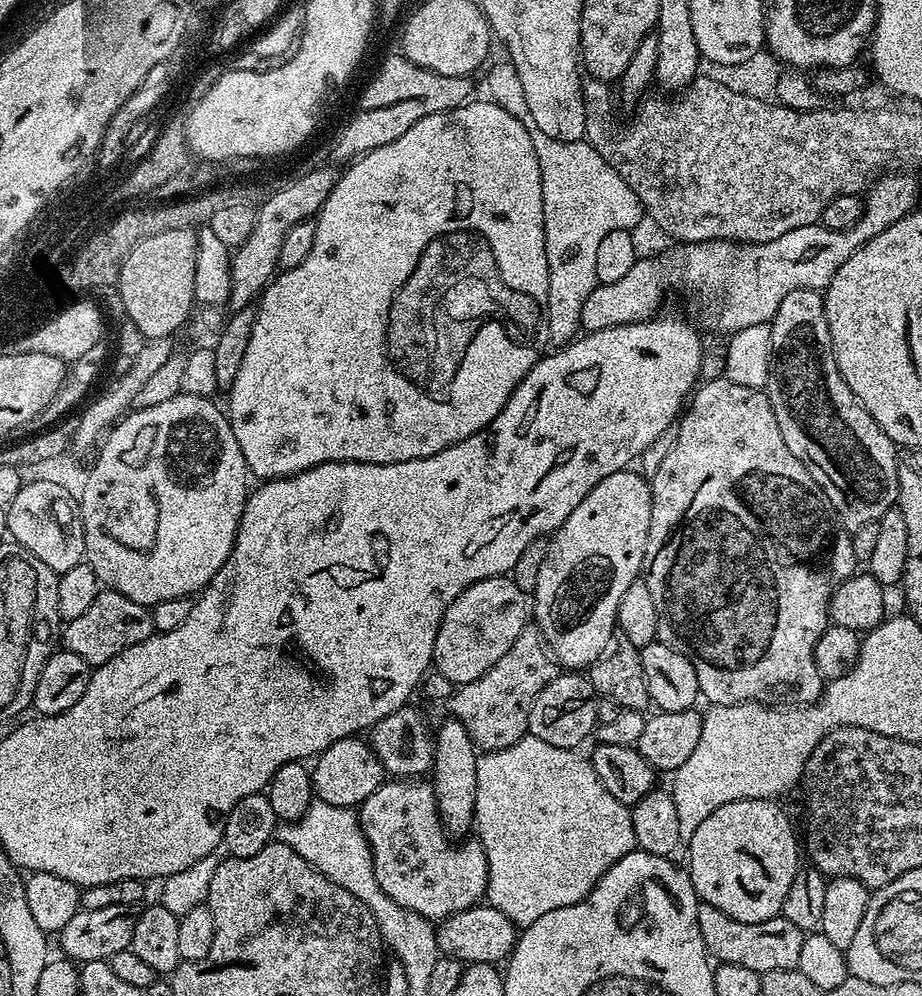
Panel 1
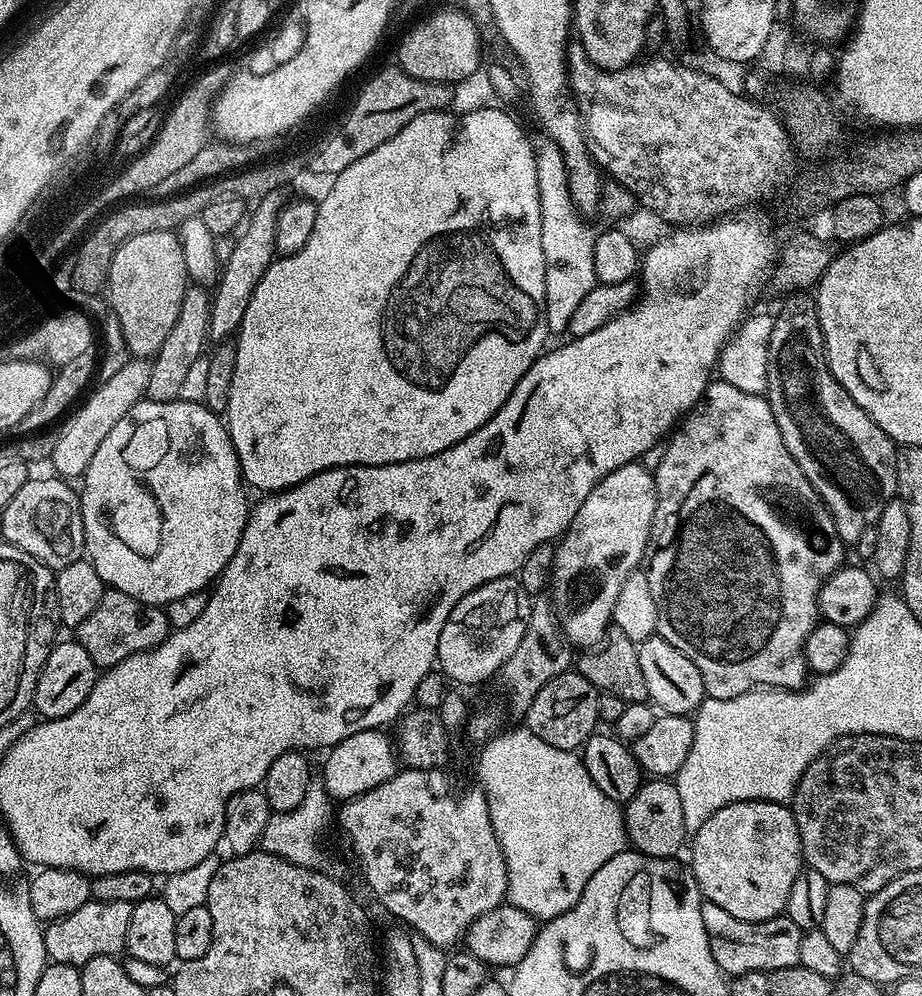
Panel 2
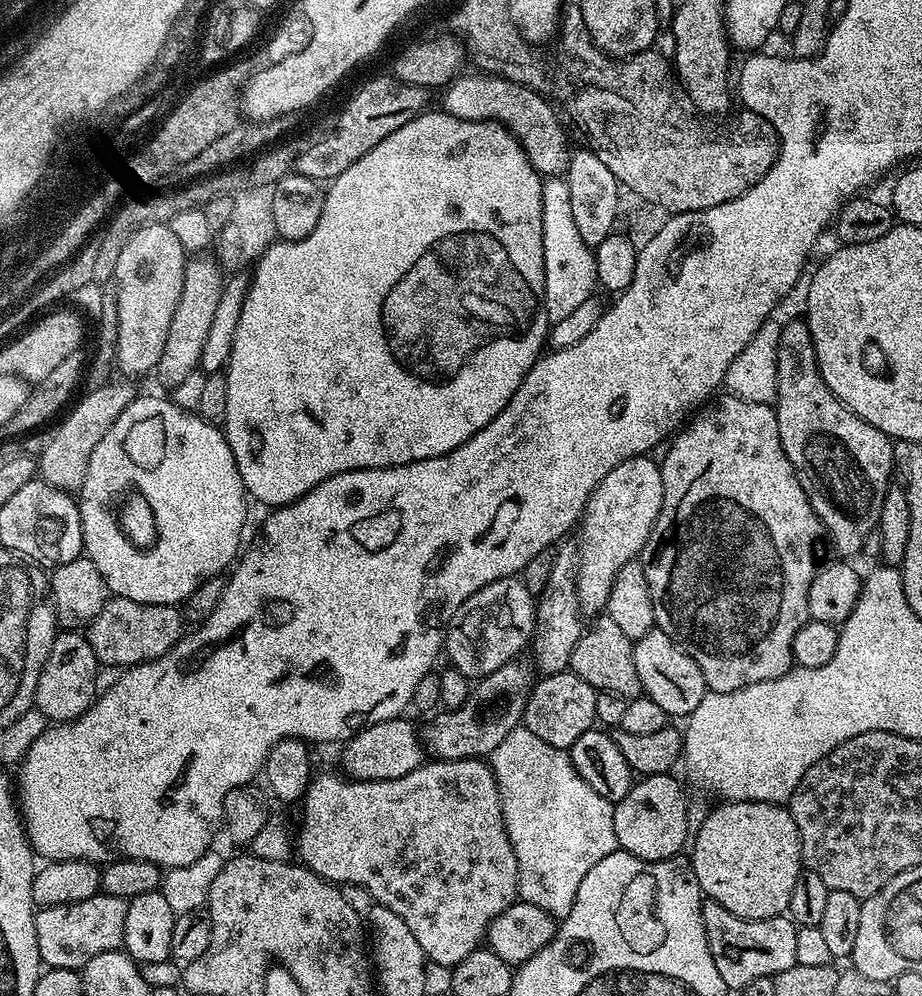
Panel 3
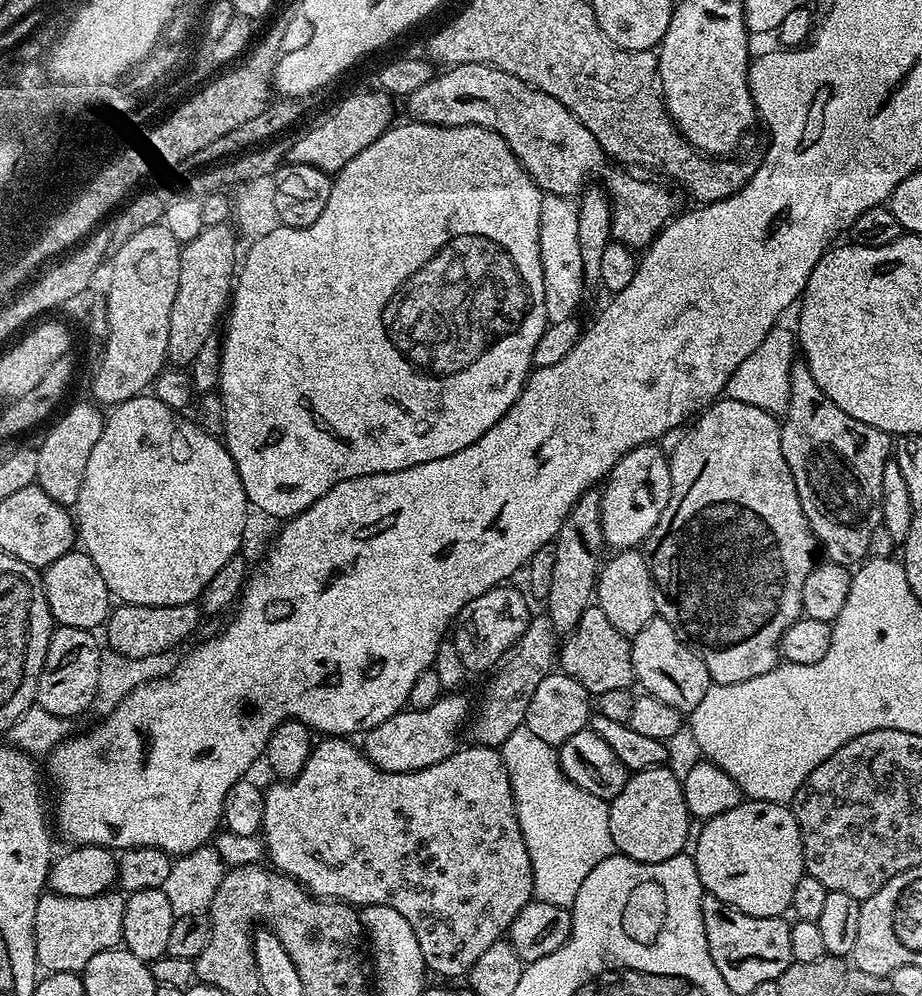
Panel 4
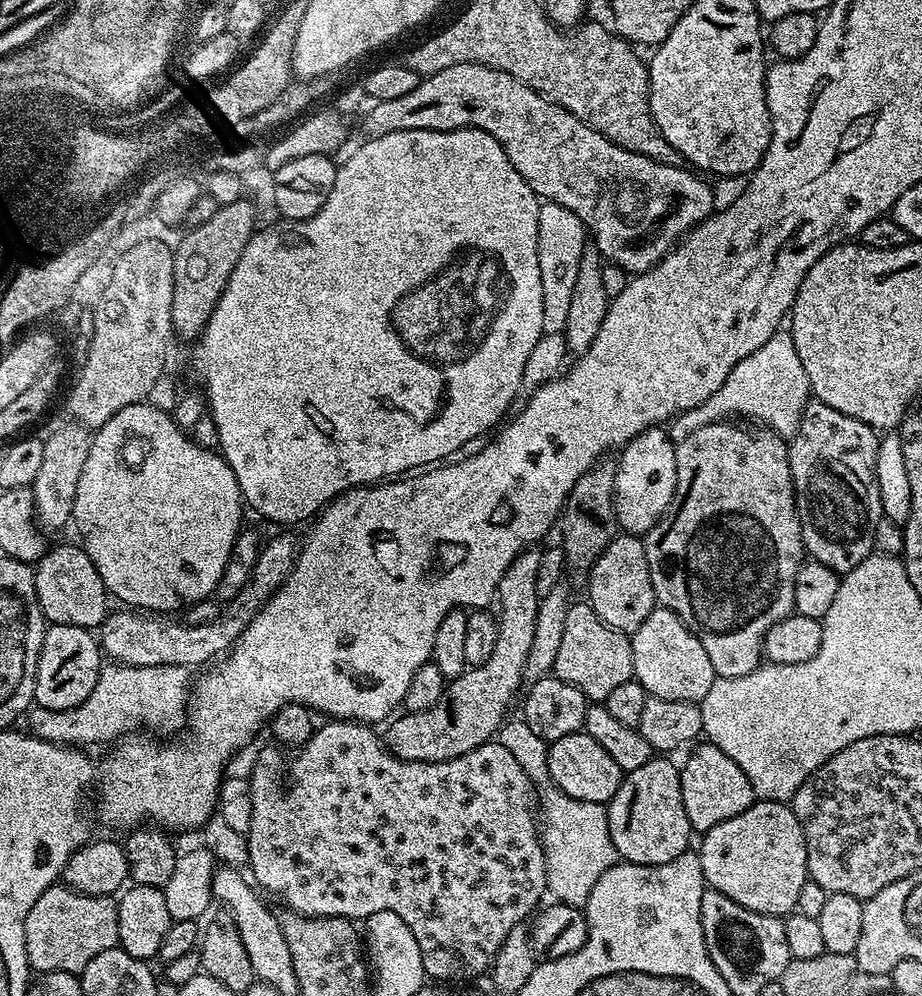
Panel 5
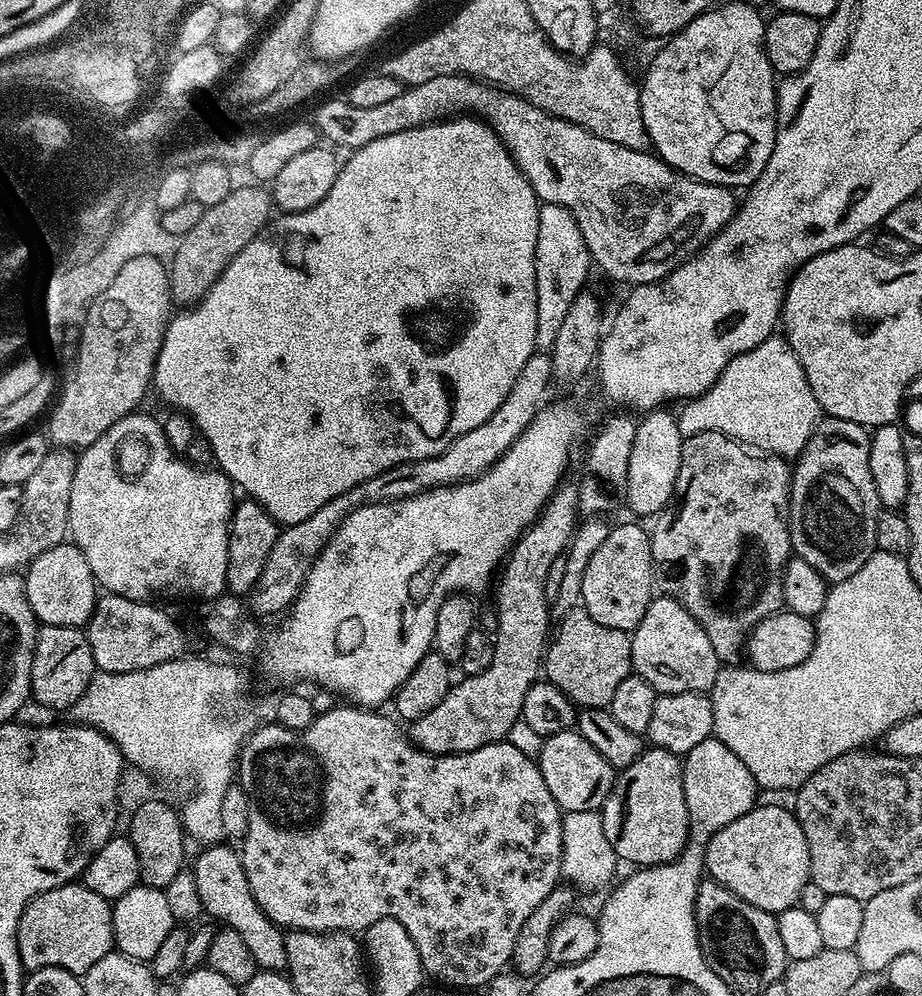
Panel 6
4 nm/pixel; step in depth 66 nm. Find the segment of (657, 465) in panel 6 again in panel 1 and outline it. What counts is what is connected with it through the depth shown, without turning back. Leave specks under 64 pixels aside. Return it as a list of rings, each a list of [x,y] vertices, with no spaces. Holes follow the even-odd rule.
[[[625,470],[602,478],[598,486],[574,506],[570,518],[551,533],[546,550],[546,562],[538,570],[538,582],[530,594],[530,612],[534,623],[544,635],[545,645],[557,665],[564,670],[584,670],[609,651],[612,632],[617,631],[616,615],[622,594],[641,575],[646,554],[646,538],[650,534],[652,485],[636,470]]]

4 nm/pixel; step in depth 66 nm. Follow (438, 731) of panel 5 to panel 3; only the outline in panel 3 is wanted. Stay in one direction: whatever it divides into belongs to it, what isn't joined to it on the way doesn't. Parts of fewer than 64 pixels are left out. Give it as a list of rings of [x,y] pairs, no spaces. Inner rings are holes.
[[[404,719],[383,720],[371,724],[369,728],[361,728],[343,745],[343,771],[354,780],[389,780],[402,778],[402,774],[410,774],[410,770],[425,763],[426,749],[421,733],[410,721]]]

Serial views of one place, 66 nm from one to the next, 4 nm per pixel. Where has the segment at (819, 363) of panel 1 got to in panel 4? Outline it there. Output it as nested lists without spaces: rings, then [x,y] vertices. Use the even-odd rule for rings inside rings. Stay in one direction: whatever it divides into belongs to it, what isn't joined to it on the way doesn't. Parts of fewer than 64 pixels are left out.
[[[796,362],[790,370],[790,398],[780,437],[817,545],[833,564],[859,565],[868,556],[870,534],[882,524],[882,470],[894,448],[889,433],[866,426],[834,406],[814,382],[808,365]]]

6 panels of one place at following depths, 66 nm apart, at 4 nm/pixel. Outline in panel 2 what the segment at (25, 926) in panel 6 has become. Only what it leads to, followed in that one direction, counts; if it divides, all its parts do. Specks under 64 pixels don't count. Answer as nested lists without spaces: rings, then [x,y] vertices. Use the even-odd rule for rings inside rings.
[[[91,899],[86,902],[86,906],[78,906],[78,910],[69,916],[51,921],[44,928],[44,945],[49,961],[53,964],[83,966],[95,956],[116,956],[123,953],[132,905],[130,902],[98,902]]]

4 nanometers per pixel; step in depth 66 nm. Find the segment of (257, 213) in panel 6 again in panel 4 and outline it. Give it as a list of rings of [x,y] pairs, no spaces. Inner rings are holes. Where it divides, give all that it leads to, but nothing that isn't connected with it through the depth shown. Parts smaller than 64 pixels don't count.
[[[219,224],[203,228],[198,238],[187,241],[180,249],[178,262],[178,294],[174,294],[174,306],[170,306],[170,330],[168,331],[168,355],[171,363],[176,366],[191,365],[192,359],[202,350],[206,338],[214,335],[216,323],[221,323],[234,287],[234,273],[238,268],[238,252],[236,256],[238,236],[228,224]]]

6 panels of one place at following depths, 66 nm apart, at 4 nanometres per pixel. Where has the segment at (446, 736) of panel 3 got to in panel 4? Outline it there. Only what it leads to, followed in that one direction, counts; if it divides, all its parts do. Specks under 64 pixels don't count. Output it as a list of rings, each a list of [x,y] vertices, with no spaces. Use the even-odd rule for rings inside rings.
[[[544,614],[533,615],[510,655],[495,669],[496,677],[485,686],[484,693],[480,696],[480,705],[477,708],[475,705],[470,720],[471,743],[482,748],[499,749],[506,738],[514,734],[514,730],[522,727],[530,698],[534,698],[534,690],[538,690],[538,682],[552,673],[557,660],[558,633],[553,628],[552,621]]]

